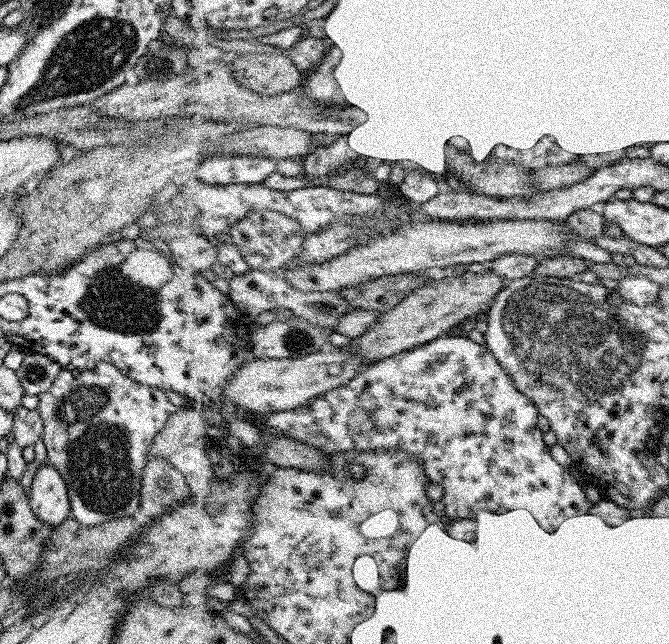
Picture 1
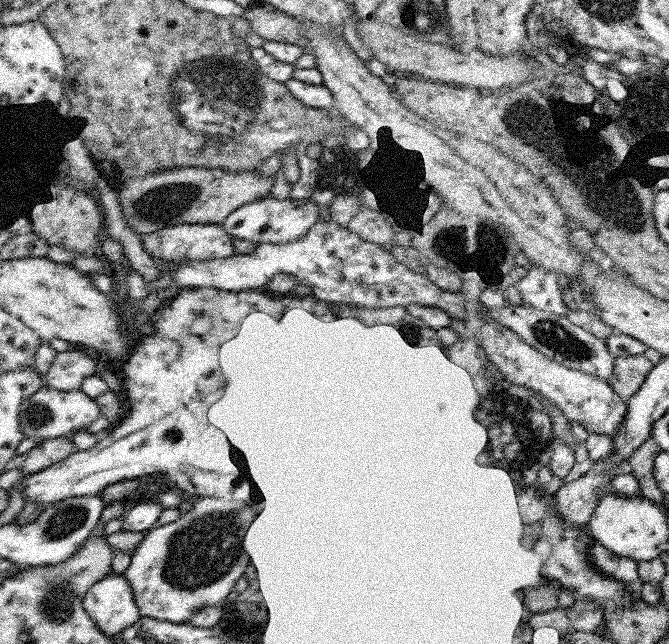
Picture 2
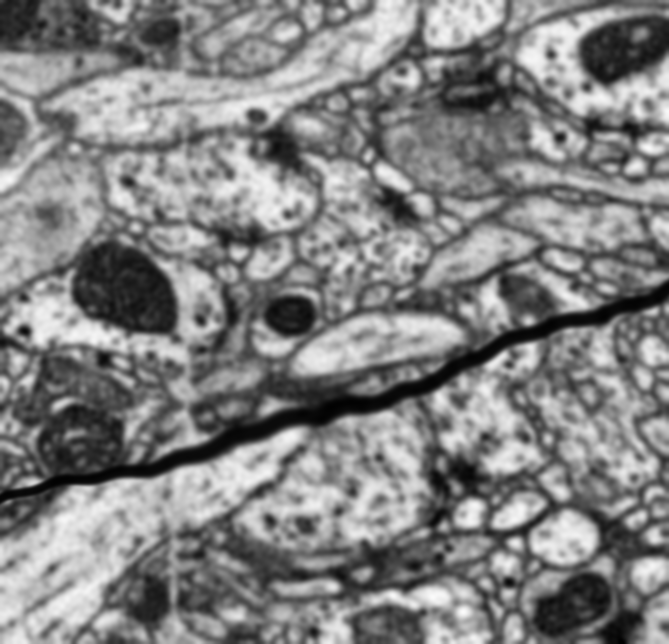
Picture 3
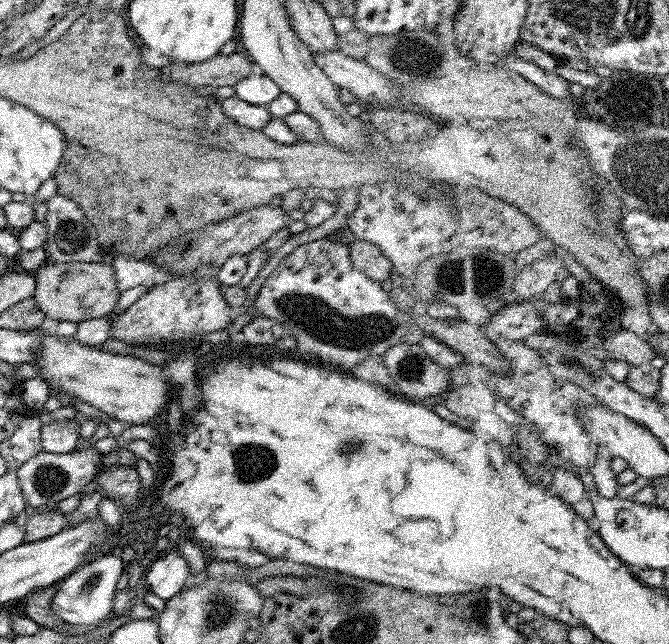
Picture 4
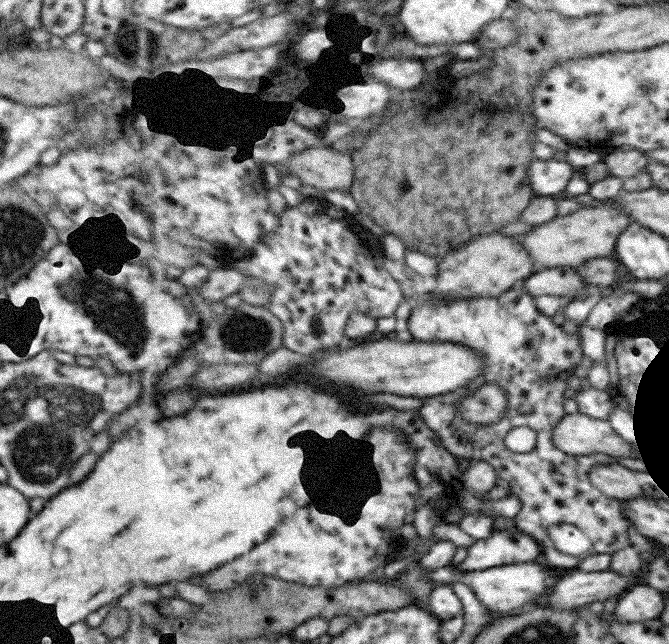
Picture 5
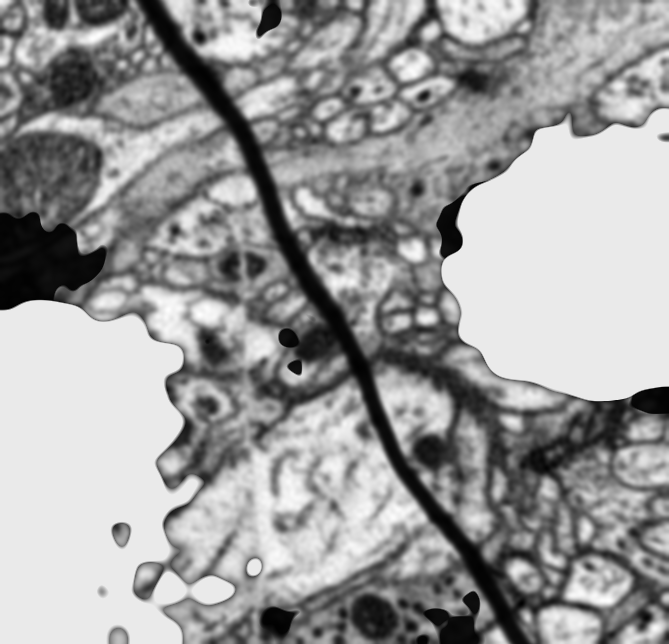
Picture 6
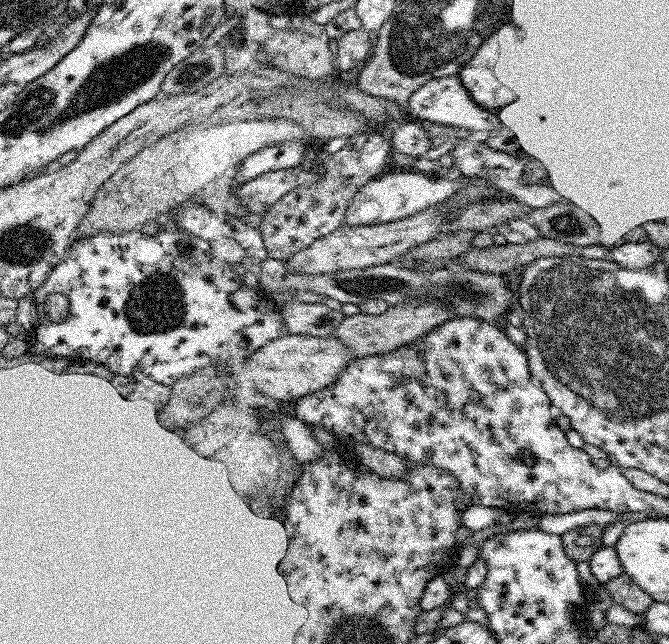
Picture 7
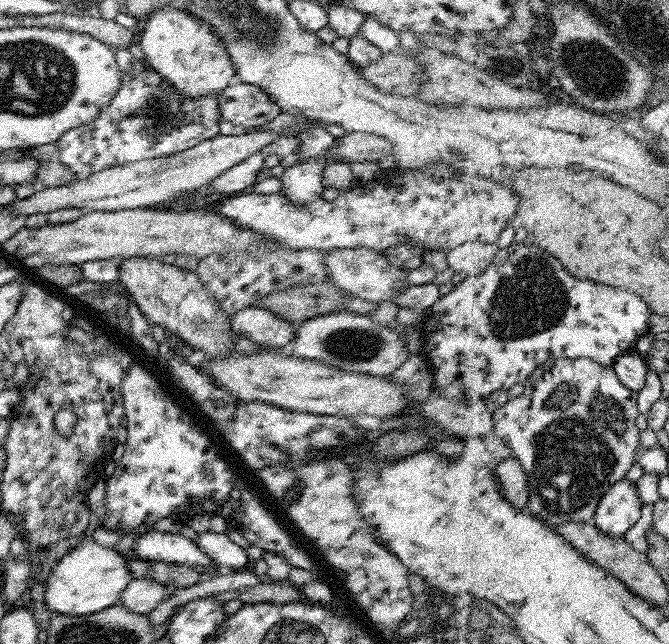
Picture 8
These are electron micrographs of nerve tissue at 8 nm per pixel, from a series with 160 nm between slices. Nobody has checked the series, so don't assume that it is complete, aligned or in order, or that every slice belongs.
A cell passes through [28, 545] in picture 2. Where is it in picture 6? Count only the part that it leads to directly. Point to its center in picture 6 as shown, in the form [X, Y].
[598, 579]

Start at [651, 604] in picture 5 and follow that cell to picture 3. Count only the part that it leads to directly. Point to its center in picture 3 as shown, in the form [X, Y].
[648, 573]

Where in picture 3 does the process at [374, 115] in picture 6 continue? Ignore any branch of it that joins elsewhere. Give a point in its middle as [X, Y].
[406, 78]

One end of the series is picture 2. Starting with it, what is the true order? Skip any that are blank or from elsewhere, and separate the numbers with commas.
2, 4, 6, 5, 3, 8, 1, 7

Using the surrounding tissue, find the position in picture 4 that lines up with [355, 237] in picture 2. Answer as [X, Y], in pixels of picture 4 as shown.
[352, 276]

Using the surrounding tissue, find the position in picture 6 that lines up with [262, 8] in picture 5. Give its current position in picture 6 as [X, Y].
[306, 40]

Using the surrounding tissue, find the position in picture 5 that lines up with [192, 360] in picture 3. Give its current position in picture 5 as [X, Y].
[155, 370]

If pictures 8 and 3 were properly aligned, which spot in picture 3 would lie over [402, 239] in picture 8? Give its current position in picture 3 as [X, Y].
[258, 213]

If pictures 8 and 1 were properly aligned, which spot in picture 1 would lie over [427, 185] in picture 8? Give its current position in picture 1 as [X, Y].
[236, 180]

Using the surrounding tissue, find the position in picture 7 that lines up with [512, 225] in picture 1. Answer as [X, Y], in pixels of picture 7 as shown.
[537, 195]

